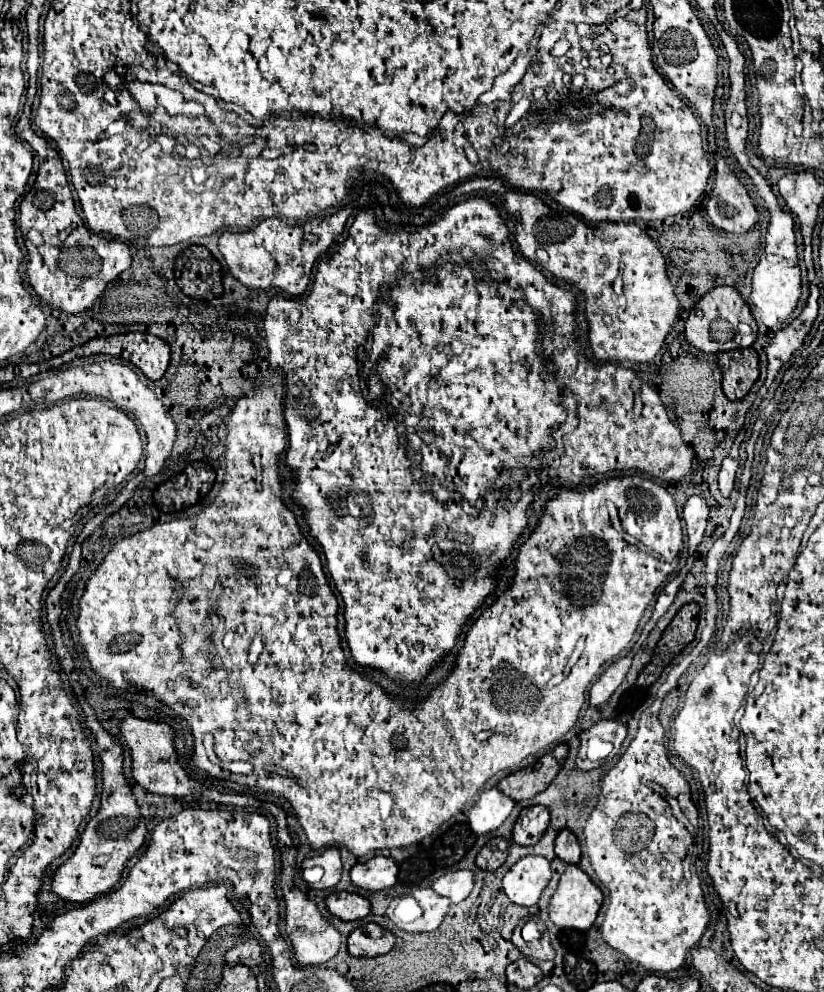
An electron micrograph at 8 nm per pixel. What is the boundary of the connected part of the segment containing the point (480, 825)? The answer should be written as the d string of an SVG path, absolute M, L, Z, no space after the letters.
M496 788L484 790L478 802L468 812L468 822L474 834L488 834L502 826L502 822L510 816L514 808L514 800L498 792Z

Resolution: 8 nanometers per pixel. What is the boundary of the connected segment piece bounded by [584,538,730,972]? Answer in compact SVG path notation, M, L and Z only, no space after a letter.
M730 538L716 540L712 550L708 552L708 586L705 588L706 594L704 593L707 603L706 625L703 631L701 632L703 626L699 624L694 641L682 651L690 653L684 655L680 662L673 666L666 681L658 688L656 699L663 700L659 717L656 716L658 704L654 704L642 714L636 738L630 742L630 746L614 764L614 768L606 772L598 804L594 806L584 826L590 864L602 886L610 892L610 908L606 910L604 922L600 926L604 942L620 954L624 954L626 958L630 958L632 962L638 962L640 966L658 972L682 968L686 964L686 954L700 944L700 938L710 924L710 910L704 900L703 890L698 890L698 882L701 886L701 880L694 868L695 860L684 860L688 856L690 844L694 842L692 834L674 816L666 796L674 796L678 800L680 810L694 827L698 827L699 812L692 802L690 786L684 774L676 770L666 756L664 730L666 724L674 722L680 714L686 702L688 686L708 664L710 655L705 657L704 653L712 641L718 614L717 596L714 594L716 572L720 568L720 558L726 552L728 542Z

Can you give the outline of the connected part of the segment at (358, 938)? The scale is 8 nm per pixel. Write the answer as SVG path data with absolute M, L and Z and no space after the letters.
M378 924L356 928L348 936L348 952L356 958L372 958L378 954L386 954L392 946L394 934Z

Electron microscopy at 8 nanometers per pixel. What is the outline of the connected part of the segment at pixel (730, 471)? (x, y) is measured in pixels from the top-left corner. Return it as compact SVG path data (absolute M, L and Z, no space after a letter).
M734 448L734 450L724 458L722 468L720 468L720 492L722 492L722 496L728 496L730 490L734 488L736 470L738 470L738 450Z

